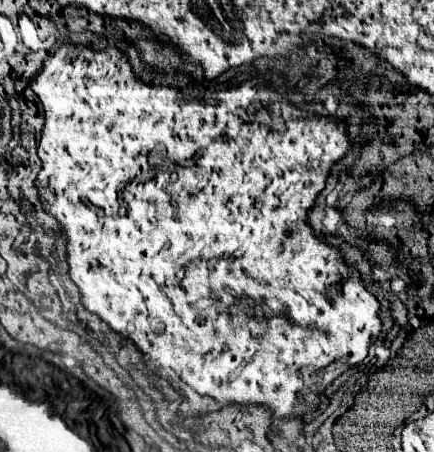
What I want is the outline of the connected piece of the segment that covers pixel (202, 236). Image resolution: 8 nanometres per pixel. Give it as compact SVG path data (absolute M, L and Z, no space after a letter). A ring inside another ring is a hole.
M66 43L42 63L42 69L30 77L30 85L44 107L46 119L38 145L42 169L34 185L40 193L44 211L60 223L66 241L68 275L82 295L82 305L108 323L112 331L132 341L142 353L144 365L182 395L178 407L182 419L228 405L262 405L272 411L272 417L302 417L320 405L320 393L336 377L364 361L370 343L382 333L380 303L360 281L358 271L350 275L342 251L318 239L312 225L306 221L334 163L338 163L352 145L344 119L308 113L298 105L296 117L292 117L292 113L276 113L276 109L288 109L288 99L278 99L270 89L260 89L260 77L220 91L218 99L210 99L210 103L194 99L180 89L156 87L136 77L132 65L118 47L96 51L86 45ZM158 147L164 147L166 155L160 165L150 165L150 155Z

